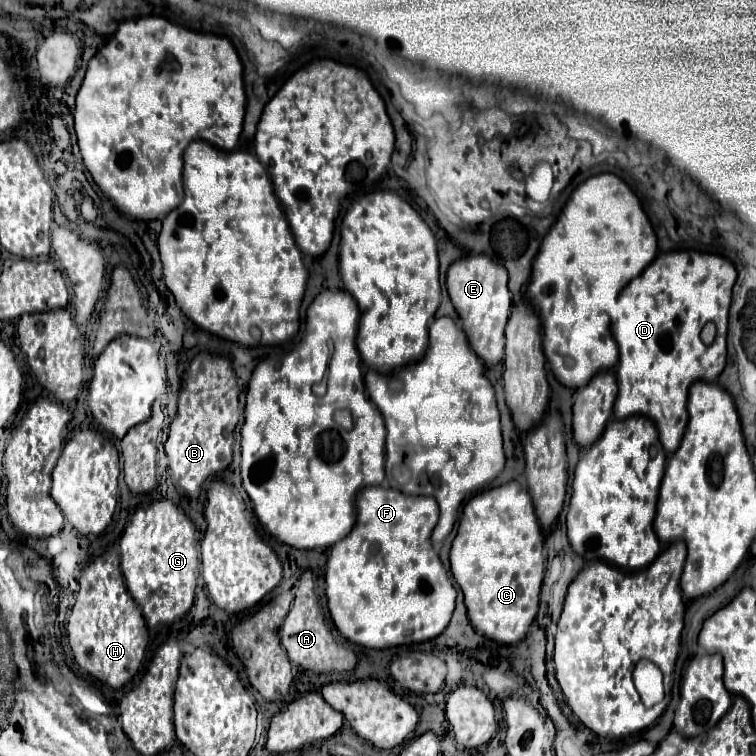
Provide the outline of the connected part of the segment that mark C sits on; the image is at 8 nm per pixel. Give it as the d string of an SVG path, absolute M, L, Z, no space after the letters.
M510 481L506 485L474 495L462 509L462 519L450 551L452 575L464 593L464 603L466 603L468 619L472 627L478 633L502 645L512 645L526 637L538 613L540 587L546 571L544 533L542 533L540 521L536 519L532 497L528 495L526 489L528 487L524 487L518 481Z

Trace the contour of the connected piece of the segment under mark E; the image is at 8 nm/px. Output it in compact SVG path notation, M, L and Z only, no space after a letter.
M470 253L450 265L446 287L476 355L486 365L498 365L504 357L504 327L512 307L508 271L504 271L500 263L492 263L492 259L488 259L484 253Z

